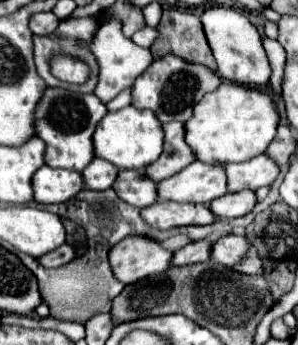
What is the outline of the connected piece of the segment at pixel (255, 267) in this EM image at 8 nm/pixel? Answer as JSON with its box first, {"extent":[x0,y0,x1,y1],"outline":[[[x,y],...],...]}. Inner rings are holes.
{"extent":[232,247,262,273],"outline":[[[250,247],[250,251],[248,251],[246,259],[244,259],[242,263],[234,265],[232,269],[234,269],[234,271],[240,271],[240,273],[262,273],[262,259],[258,257],[256,249],[254,249],[254,247]]]}

